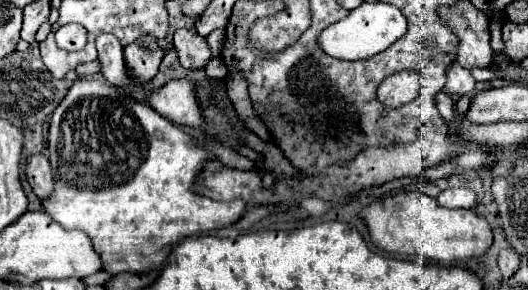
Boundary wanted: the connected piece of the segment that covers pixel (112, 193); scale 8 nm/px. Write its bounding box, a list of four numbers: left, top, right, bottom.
[42,78,246,274]

